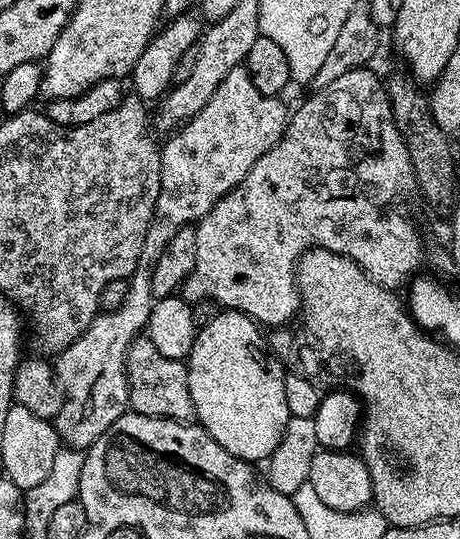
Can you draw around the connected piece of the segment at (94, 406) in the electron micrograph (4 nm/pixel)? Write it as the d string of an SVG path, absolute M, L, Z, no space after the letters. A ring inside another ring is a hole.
M243 65L234 68L234 72L226 75L226 80L218 84L214 96L206 103L206 108L198 112L190 121L184 123L175 132L167 135L168 143L163 143L160 159L162 160L162 184L158 192L156 216L152 220L152 227L146 232L146 244L142 244L142 256L132 277L127 279L127 290L122 304L113 311L103 311L97 314L96 319L66 348L62 353L55 355L54 369L56 381L60 383L60 391L64 394L64 403L54 420L56 435L65 447L81 452L87 451L89 446L118 420L118 416L129 413L128 404L128 373L126 372L126 356L134 338L139 338L145 333L148 321L151 318L152 305L152 267L165 250L168 249L170 240L183 226L192 226L205 218L214 208L214 204L222 196L226 196L244 177L278 144L278 140L288 127L290 117L289 107L280 103L279 97L267 98L258 88L254 88L254 80L250 80L248 71Z

